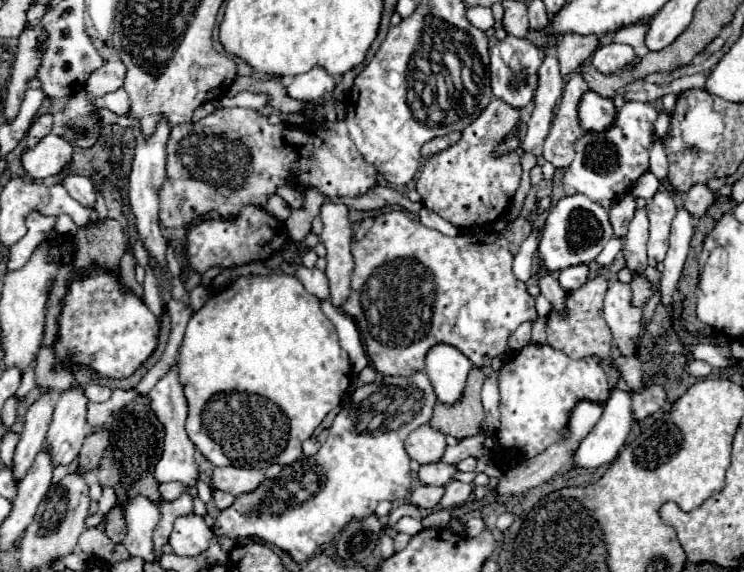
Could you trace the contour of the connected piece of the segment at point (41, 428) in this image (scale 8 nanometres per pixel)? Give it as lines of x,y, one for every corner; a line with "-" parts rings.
43,390
41,396
27,408
25,414
25,428
21,434
21,440
15,448
15,466
13,466
13,476
19,482
29,466
33,464
33,458
37,450
45,444
45,434
49,430
51,418
53,418
53,404
51,404
51,390

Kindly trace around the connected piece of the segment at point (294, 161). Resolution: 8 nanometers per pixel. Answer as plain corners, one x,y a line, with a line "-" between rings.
219,108
199,122
179,124
171,130
167,142
167,178
159,190
161,210
159,220
167,228
187,226
203,218
207,212
217,212
223,218
233,218
241,206
267,206
267,198
277,186
295,180
305,188
319,188
327,196
363,196
377,186
377,168
359,154
343,120
319,122
309,128
273,126
265,116
251,108

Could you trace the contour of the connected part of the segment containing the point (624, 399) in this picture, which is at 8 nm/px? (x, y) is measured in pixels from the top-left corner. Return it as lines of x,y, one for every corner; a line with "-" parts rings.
613,390
605,402
605,412
575,452
575,466
599,468
611,464
631,430
631,398
623,390

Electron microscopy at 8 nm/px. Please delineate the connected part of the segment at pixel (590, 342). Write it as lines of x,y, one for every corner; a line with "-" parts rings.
597,276
589,282
585,282
581,288
567,294
565,300
565,316
561,312
551,312
551,330
555,342
547,342
551,348
565,352
571,358
585,358
585,356
597,356
597,358
609,358
611,354
611,330
603,318
603,300
609,288
609,280
605,276

